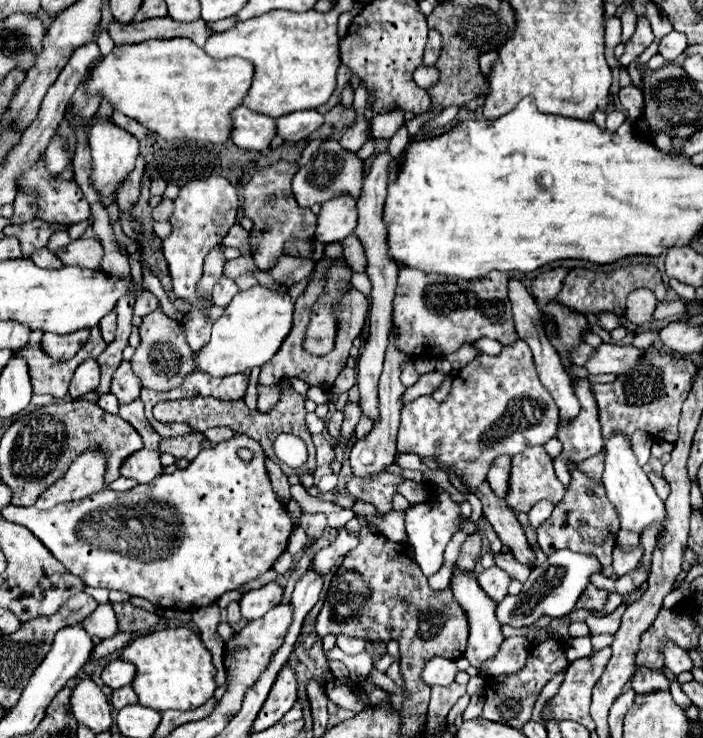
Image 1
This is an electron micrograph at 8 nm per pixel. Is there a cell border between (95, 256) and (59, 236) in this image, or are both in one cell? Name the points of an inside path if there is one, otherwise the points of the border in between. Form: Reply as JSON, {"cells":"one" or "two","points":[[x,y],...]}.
{"cells":"two","points":[[56,254],[56,251],[58,251],[58,249],[61,249],[62,247],[68,245],[68,243],[71,243],[71,240]]}

